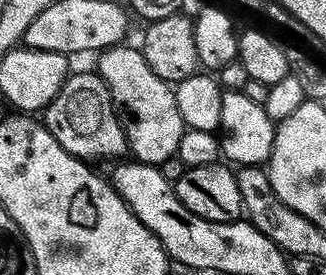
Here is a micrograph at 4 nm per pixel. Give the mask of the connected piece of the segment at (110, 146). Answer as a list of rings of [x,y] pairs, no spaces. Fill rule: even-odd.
[[[71,72],[60,87],[56,99],[52,99],[52,103],[48,103],[46,108],[41,110],[40,120],[56,139],[56,143],[60,143],[64,151],[70,152],[81,161],[114,163],[127,156],[126,131],[120,120],[119,110],[110,97],[106,80],[98,76],[97,72]]]

